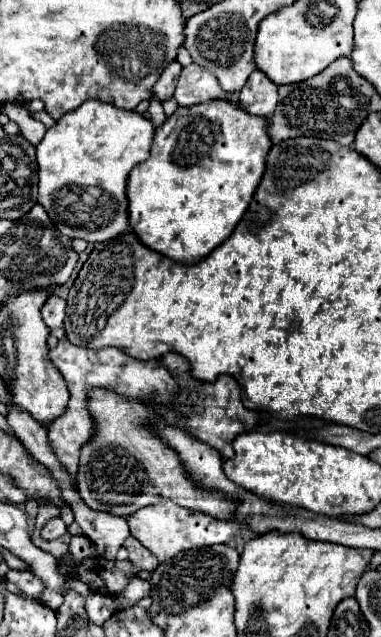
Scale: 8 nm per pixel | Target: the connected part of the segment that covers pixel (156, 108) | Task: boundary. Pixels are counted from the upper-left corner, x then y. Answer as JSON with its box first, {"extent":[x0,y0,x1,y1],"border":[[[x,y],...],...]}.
{"extent":[149,99,167,127],"border":[[[153,99],[153,101],[151,101],[149,115],[151,115],[151,123],[153,123],[153,127],[159,127],[159,125],[167,119],[167,117],[165,117],[165,113],[163,113],[163,107],[161,107],[161,103],[159,103],[157,99]]]}

